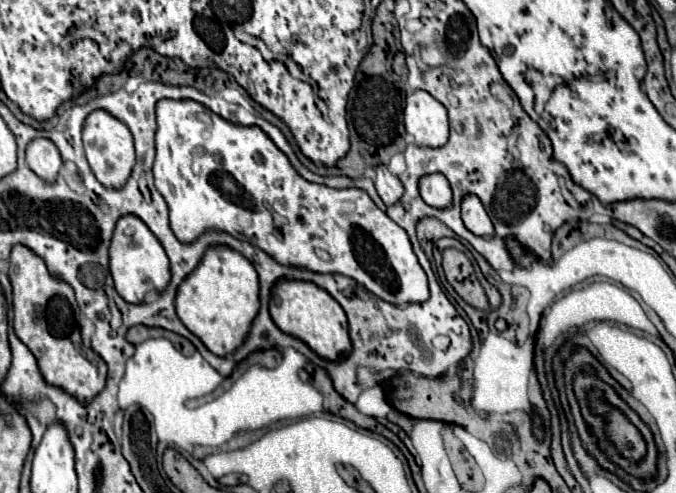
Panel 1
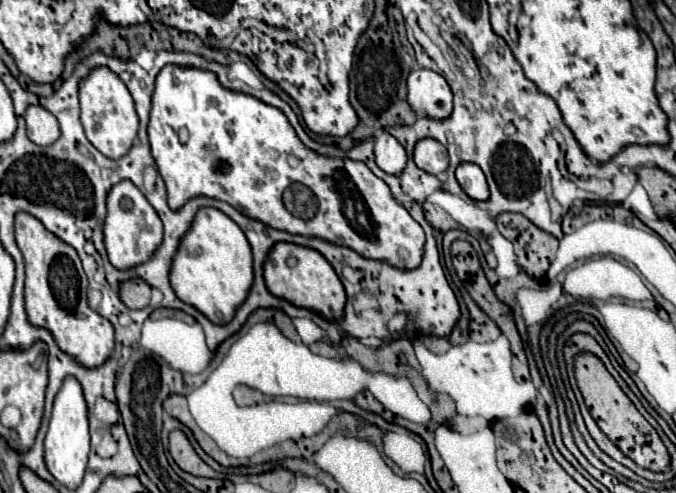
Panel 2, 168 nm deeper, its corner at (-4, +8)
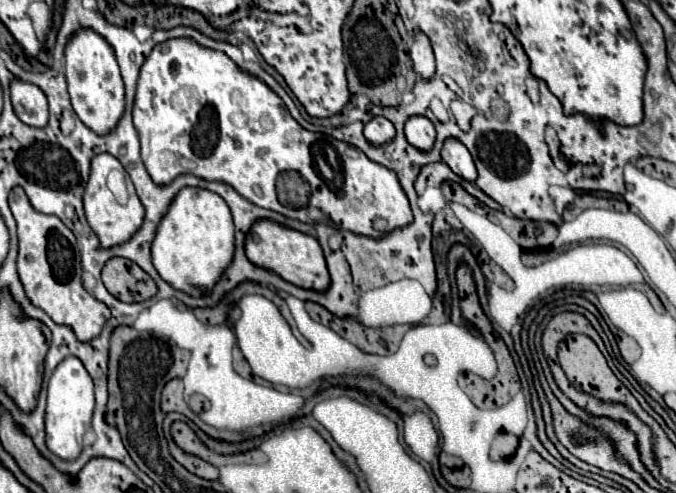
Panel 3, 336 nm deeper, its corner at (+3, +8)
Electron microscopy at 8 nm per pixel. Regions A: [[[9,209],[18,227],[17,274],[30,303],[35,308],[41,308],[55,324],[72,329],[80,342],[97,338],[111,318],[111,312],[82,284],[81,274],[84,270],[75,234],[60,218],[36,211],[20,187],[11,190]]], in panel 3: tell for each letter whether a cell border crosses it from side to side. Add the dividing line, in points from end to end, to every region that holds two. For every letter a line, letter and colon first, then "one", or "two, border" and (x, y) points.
A: one

